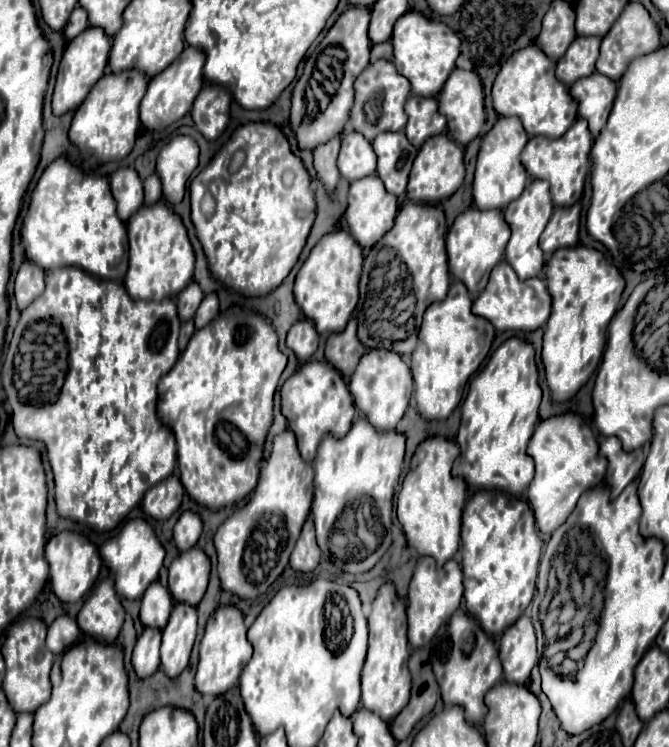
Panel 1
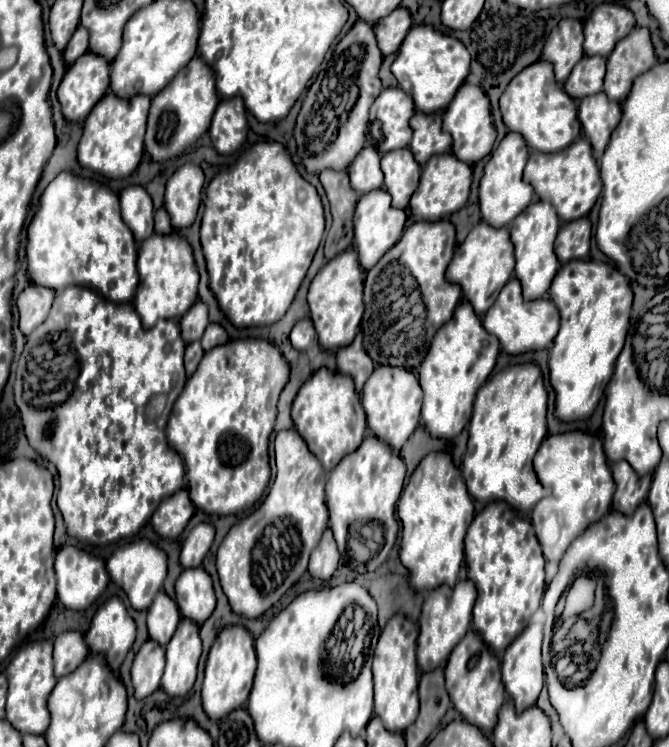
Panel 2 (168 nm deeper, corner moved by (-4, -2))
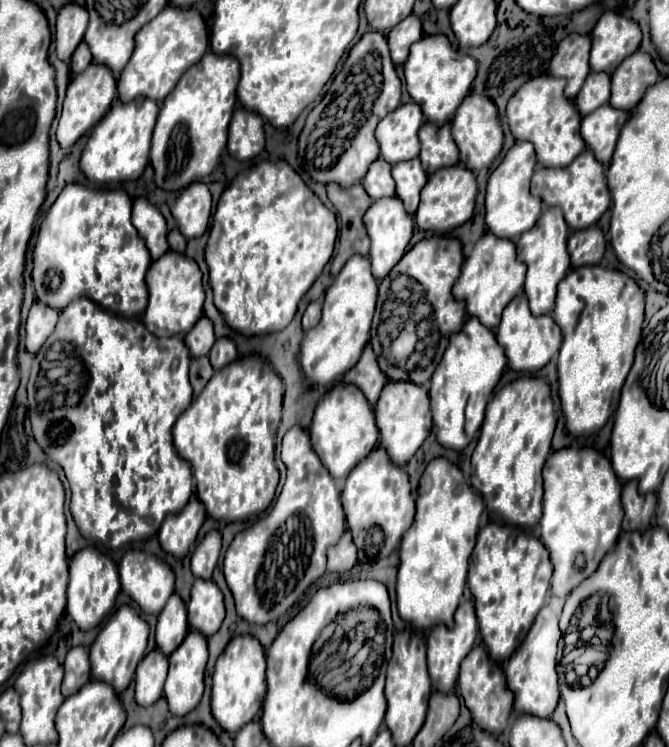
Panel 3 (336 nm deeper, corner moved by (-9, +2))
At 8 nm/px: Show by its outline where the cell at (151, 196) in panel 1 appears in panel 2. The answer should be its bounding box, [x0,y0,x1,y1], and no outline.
[154,208,174,234]

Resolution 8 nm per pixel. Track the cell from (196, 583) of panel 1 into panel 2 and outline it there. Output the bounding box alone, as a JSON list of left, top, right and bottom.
[176,568,216,626]

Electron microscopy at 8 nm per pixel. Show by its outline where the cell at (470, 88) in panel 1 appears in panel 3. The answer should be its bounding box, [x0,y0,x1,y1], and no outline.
[451,92,503,172]

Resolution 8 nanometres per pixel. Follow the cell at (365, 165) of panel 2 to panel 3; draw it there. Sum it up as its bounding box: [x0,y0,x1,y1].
[361,158,395,200]

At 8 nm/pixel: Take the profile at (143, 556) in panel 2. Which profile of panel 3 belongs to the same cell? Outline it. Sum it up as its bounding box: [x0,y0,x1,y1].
[121,550,173,614]

